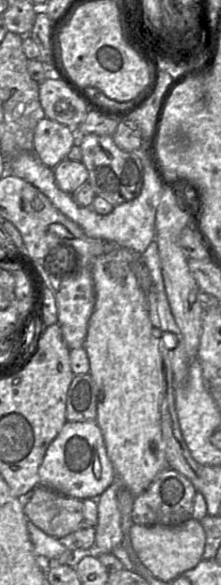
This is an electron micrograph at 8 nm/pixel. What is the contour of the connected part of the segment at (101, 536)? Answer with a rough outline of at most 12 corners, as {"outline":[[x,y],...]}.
{"outline":[[115,481],[99,495],[95,543],[86,554],[121,545],[121,511]]}

